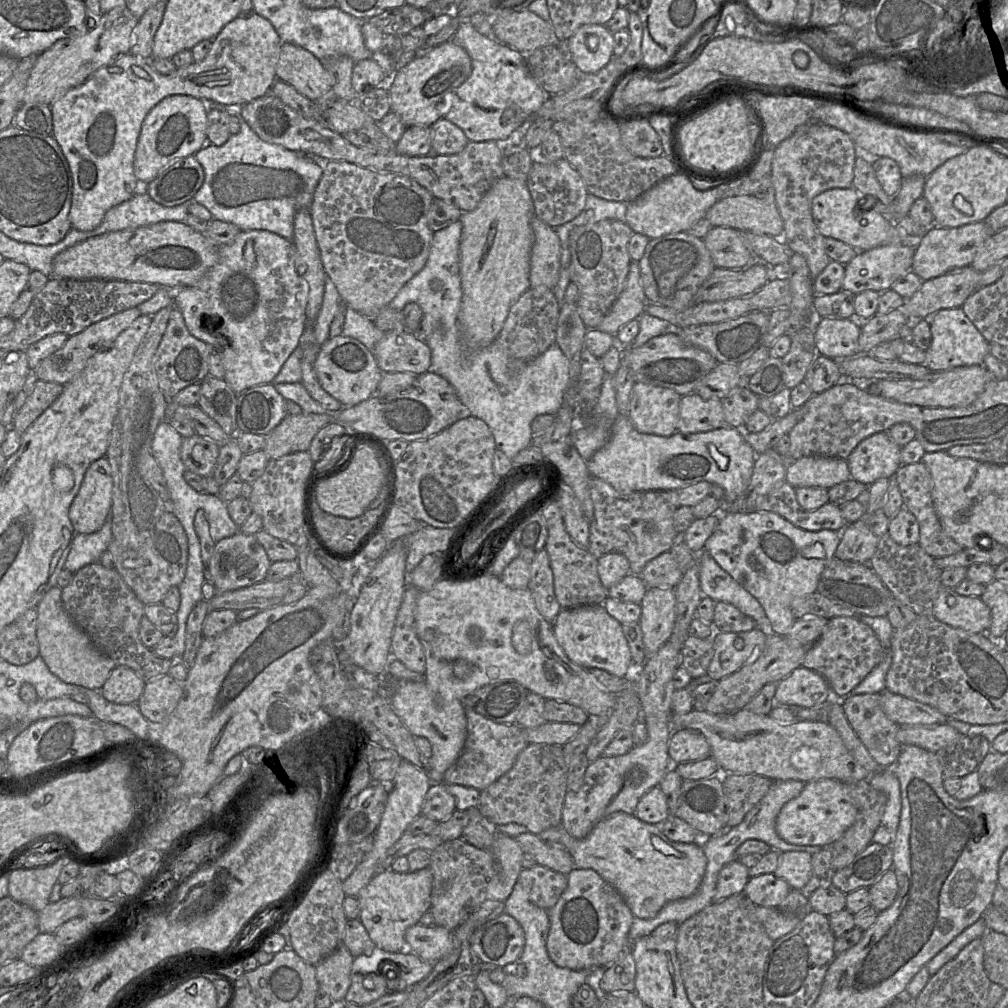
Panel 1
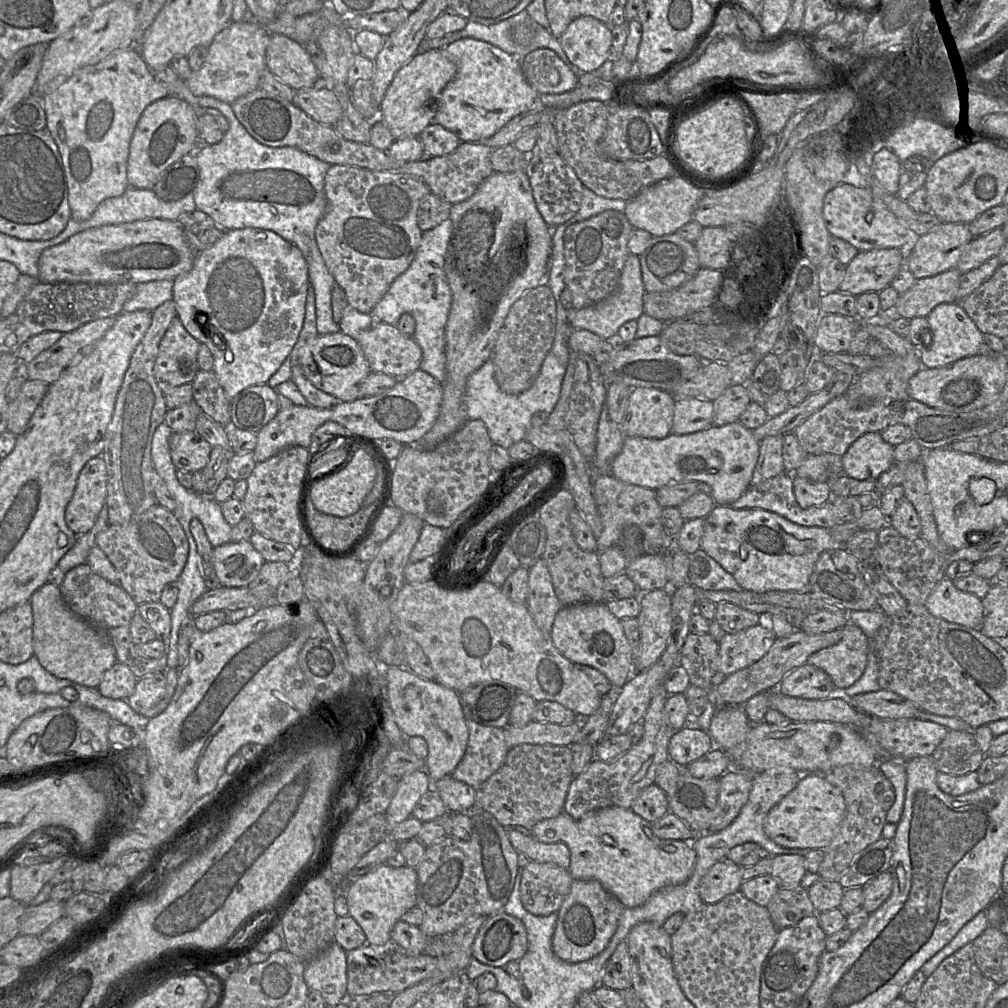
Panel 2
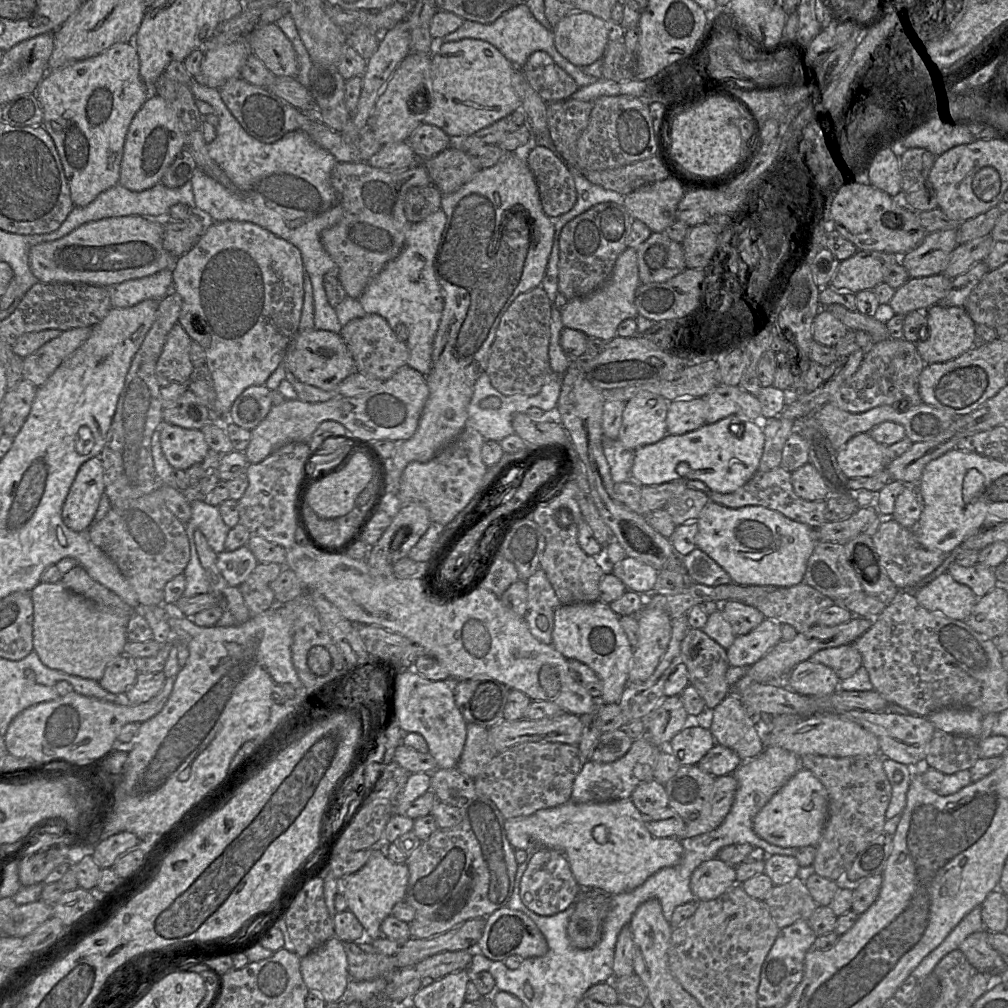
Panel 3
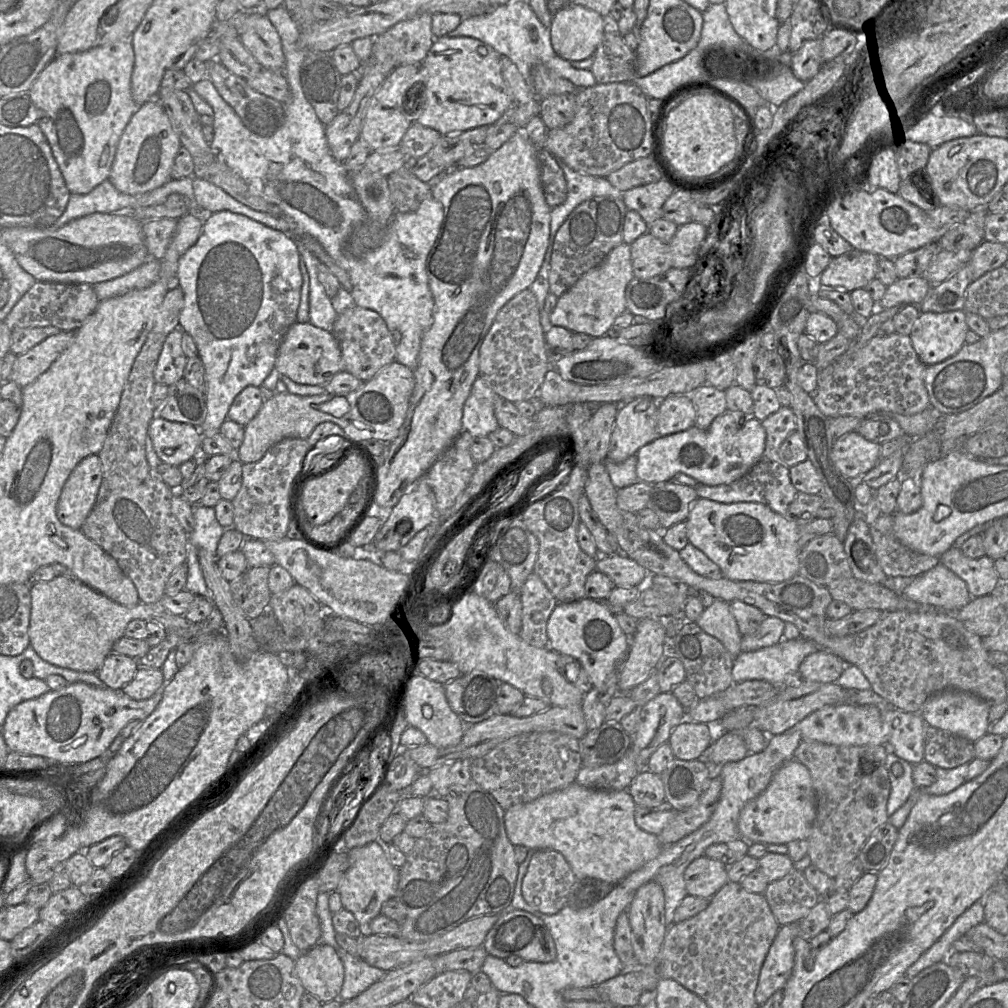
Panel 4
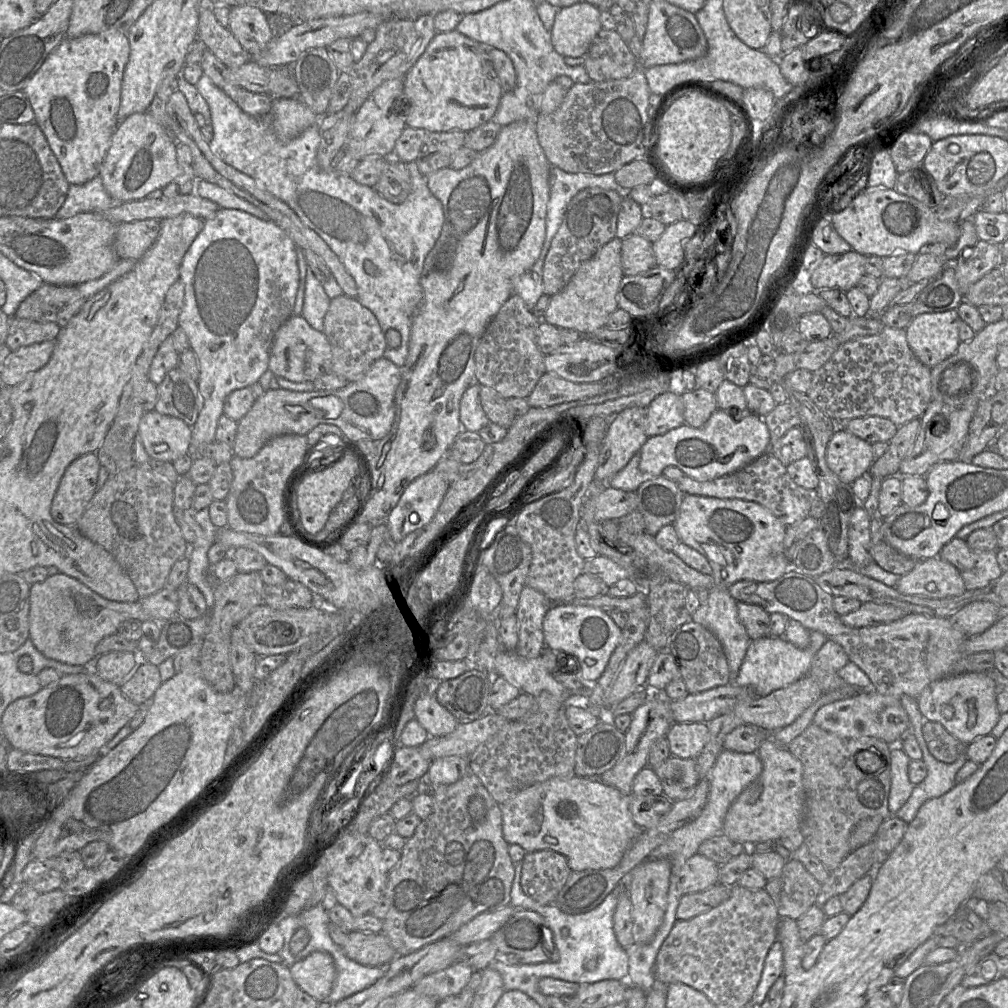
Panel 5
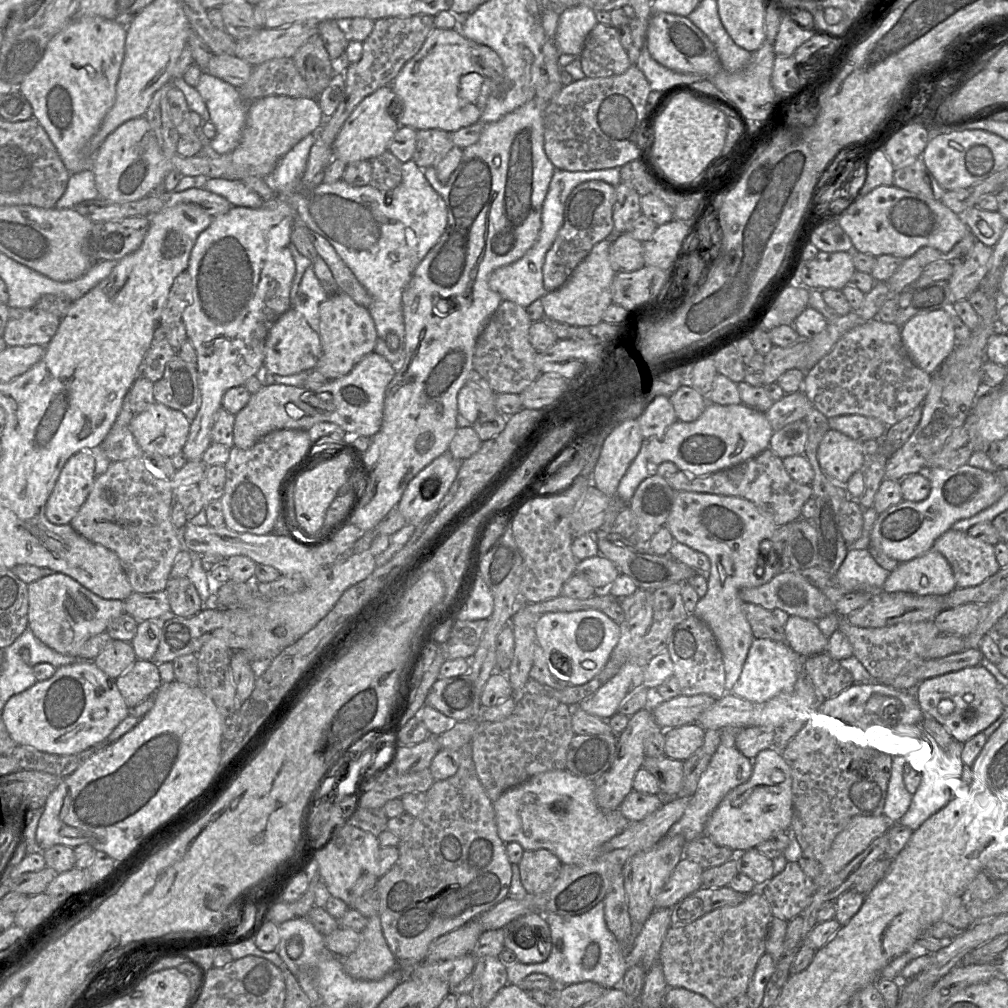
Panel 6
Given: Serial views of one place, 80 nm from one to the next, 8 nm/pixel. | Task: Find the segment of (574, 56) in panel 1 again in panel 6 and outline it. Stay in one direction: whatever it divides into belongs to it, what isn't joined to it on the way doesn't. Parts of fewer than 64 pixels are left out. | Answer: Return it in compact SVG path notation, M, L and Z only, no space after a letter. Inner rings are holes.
M578 5L560 10L553 38L558 51L580 59L586 37L597 23L595 11L587 6Z

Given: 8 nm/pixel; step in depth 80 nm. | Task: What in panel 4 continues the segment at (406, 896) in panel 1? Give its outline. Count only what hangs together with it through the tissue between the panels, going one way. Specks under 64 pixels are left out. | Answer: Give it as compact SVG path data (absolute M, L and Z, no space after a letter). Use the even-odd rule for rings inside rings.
M378 840L347 850L347 854L350 866L341 878L336 892L341 897L343 908L350 911L357 919L363 934L370 934L368 926L371 920L381 914L383 903L395 895L399 869L389 862L385 846Z

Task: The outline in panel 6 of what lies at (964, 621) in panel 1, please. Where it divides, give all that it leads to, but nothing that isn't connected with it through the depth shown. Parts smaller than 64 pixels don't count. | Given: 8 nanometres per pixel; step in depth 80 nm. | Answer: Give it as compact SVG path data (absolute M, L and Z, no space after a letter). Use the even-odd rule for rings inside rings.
M930 549L910 561L901 562L882 586L882 590L917 595L944 596L956 589L955 577L945 557Z

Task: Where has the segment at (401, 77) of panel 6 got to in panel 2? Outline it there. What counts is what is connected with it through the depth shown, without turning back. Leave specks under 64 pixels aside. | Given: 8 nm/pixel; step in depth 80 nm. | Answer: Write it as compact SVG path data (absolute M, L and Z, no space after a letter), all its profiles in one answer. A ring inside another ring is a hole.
M470 37L458 39L444 50L456 65L457 72L442 92L440 108L433 123L456 134L461 142L477 143L489 138L513 117L537 105L539 94L526 81L521 58Z

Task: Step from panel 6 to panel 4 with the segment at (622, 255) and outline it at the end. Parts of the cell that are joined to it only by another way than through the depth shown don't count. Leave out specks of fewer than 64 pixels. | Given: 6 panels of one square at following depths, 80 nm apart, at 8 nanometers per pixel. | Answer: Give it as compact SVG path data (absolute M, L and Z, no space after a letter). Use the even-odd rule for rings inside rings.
M645 233L630 244L634 277L648 279L672 268L672 255L668 242L662 242Z

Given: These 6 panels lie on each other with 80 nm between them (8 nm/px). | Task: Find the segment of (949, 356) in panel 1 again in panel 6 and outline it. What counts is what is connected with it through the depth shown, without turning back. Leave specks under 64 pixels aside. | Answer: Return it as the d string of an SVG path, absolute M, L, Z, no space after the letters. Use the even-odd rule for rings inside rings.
M950 309L912 317L901 327L901 338L913 362L932 375L957 342Z

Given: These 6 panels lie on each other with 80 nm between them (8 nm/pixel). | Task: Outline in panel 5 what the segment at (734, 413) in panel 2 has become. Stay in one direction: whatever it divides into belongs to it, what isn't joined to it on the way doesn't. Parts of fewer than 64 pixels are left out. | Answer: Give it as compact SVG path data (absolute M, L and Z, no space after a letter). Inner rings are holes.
M696 387L691 391L684 391L681 398L685 424L694 428L701 427L718 409L715 394L703 388Z

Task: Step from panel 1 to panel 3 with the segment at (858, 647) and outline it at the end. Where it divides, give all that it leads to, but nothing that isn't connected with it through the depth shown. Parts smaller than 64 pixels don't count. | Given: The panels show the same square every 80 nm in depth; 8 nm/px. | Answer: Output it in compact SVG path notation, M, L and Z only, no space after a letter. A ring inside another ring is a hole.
M853 643L819 650L809 660L830 667L840 680L850 678L862 666L861 654Z

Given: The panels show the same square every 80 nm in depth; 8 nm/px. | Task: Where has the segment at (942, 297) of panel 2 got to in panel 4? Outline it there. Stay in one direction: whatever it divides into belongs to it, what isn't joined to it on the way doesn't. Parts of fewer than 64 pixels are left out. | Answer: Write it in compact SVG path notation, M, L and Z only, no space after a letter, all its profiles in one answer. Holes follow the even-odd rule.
M923 277L898 278L893 284L887 286L883 298L878 303L878 307L918 306L930 288L931 284Z

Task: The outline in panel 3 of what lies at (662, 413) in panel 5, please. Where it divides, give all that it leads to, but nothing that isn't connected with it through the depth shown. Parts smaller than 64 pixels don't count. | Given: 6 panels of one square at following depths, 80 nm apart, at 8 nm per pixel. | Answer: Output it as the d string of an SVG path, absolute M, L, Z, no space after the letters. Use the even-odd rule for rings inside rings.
M686 397L669 403L667 434L682 435L696 430L706 422L707 404L704 398Z

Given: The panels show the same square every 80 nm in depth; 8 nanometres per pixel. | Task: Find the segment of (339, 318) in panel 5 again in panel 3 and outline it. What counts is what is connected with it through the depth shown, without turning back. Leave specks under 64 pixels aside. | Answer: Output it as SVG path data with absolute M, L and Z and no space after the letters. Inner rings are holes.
M367 314L351 320L342 326L340 336L347 345L359 373L384 381L407 365L409 349L406 342L398 339L389 323L378 314Z

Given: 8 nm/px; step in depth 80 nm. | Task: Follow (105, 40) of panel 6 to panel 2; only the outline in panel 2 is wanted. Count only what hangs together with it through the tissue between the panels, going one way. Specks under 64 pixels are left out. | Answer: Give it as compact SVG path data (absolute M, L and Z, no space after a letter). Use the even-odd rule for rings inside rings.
M134 47L125 48L125 49L117 49L110 53L106 58L101 60L99 63L95 65L85 66L77 70L72 76L70 76L67 80L61 83L54 91L51 93L41 97L44 111L46 113L46 130L50 133L52 138L54 139L60 155L62 157L63 166L65 170L67 185L68 185L68 199L69 206L71 210L71 218L81 222L88 220L98 207L98 205L105 199L118 197L122 195L128 188L128 180L127 180L127 165L129 158L129 149L131 139L138 123L140 116L143 111L153 102L170 97L165 86L159 82L154 73L147 66L144 61L142 55L139 50Z

